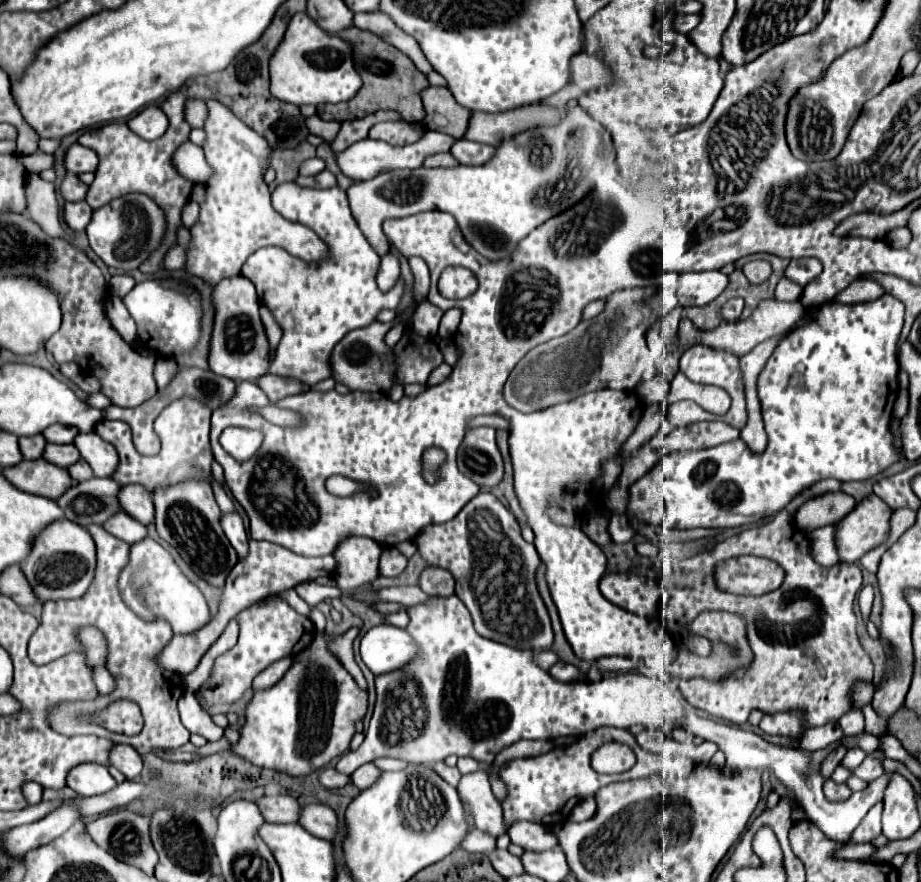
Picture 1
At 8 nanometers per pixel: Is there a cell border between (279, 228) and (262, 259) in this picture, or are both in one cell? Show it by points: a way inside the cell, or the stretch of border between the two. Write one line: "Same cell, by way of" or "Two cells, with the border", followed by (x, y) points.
Two cells, with the border (240, 275), (241, 268), (246, 264), (249, 256), (252, 256), (257, 250), (269, 246), (281, 247), (288, 255), (300, 258), (301, 262), (306, 263)

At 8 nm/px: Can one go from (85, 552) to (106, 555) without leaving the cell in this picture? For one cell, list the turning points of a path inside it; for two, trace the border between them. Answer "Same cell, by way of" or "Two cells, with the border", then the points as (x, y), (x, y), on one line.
Two cells, with the border (44, 603), (80, 598), (85, 595), (85, 592), (92, 584), (96, 568), (97, 551), (93, 537), (89, 534), (86, 527)

